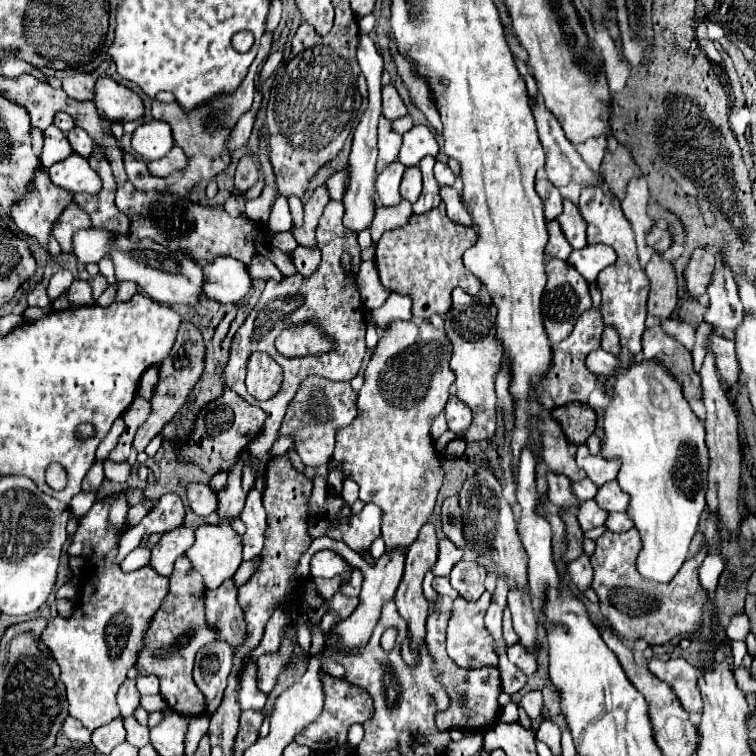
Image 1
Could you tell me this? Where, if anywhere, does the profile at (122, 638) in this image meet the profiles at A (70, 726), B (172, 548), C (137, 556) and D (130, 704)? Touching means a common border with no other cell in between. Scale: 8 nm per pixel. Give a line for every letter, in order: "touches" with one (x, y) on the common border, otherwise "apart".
A: touches (80, 722)
B: touches (156, 571)
C: touches (134, 569)
D: touches (116, 698)

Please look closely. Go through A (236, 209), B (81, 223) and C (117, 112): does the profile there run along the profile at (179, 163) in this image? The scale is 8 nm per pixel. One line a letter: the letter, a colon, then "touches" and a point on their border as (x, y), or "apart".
A: apart
B: apart
C: apart

